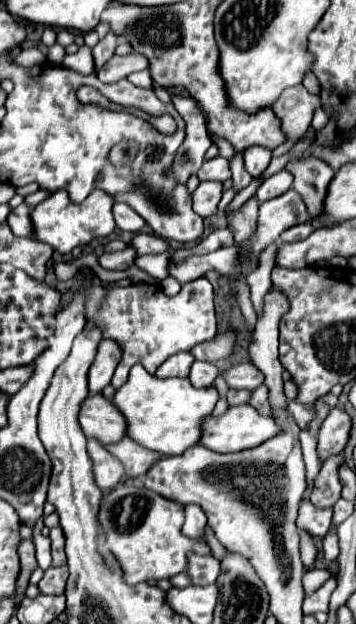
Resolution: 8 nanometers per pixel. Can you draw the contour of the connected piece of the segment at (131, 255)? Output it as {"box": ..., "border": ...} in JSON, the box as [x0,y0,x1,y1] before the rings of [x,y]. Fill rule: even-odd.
{"box":[99,246,137,270],"border":[[[127,246],[121,252],[111,252],[111,254],[101,254],[99,256],[99,264],[107,270],[127,270],[129,266],[133,266],[137,258],[137,250],[133,246]]]}

